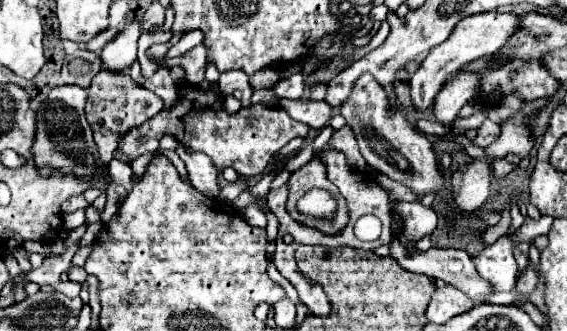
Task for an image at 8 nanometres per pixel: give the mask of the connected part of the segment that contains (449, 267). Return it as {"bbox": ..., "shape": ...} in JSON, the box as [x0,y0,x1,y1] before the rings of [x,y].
{"bbox":[390,238,492,304],"shape":[[[394,238],[392,244],[390,244],[390,256],[392,256],[394,260],[398,260],[398,264],[400,264],[404,270],[412,270],[412,272],[418,272],[418,274],[426,274],[428,278],[444,280],[446,284],[456,286],[458,290],[466,292],[474,304],[484,304],[484,302],[486,302],[486,296],[492,292],[490,284],[488,284],[484,278],[480,278],[480,274],[476,272],[474,264],[472,264],[472,258],[470,258],[464,250],[454,250],[454,248],[430,248],[428,252],[416,252],[414,256],[408,256],[408,248],[402,246],[402,244]]]}

